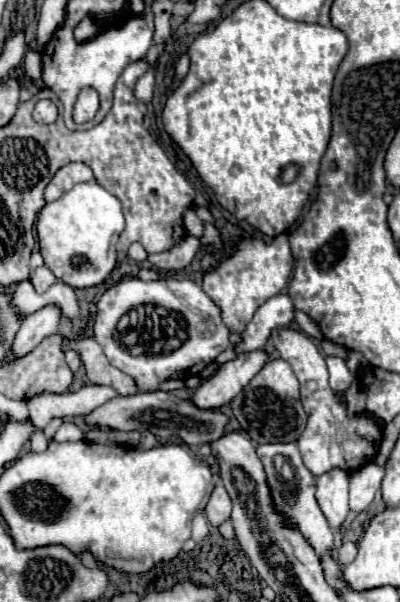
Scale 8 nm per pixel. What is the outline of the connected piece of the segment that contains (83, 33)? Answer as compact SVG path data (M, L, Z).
M86 18L84 22L80 22L80 26L76 28L76 40L78 42L82 42L82 40L88 40L88 38L92 38L94 34L98 34L98 24L92 20L92 18Z

